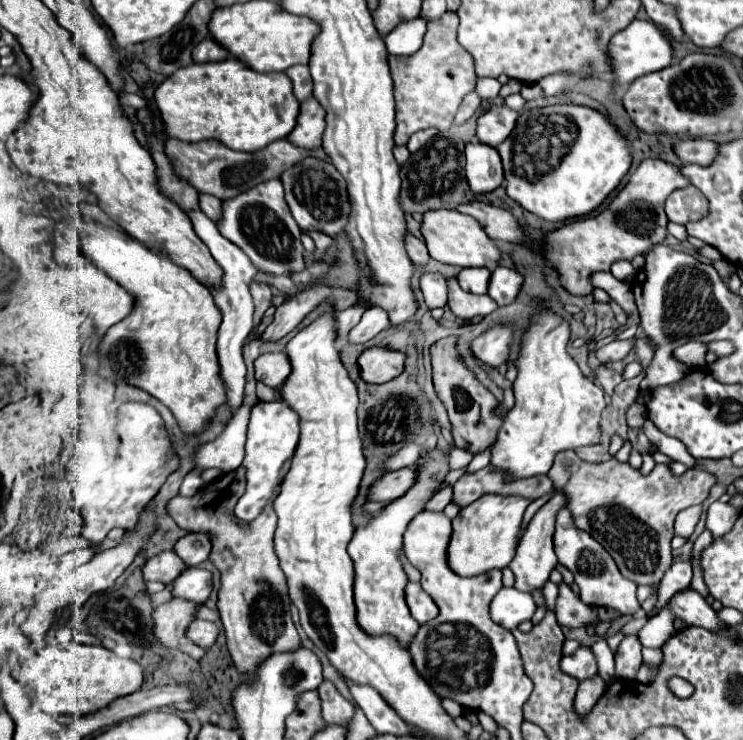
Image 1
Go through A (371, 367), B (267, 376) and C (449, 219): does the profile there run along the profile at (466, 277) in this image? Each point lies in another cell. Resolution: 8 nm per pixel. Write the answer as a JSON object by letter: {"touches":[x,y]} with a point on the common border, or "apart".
{"A":"apart","B":"apart","C":{"touches":[478,267]}}

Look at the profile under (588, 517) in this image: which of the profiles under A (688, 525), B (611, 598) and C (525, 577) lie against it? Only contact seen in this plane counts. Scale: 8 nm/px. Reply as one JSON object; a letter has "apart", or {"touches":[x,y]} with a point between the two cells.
{"A":{"touches":[679,512]},"B":{"touches":[601,545]},"C":{"touches":[563,494]}}

